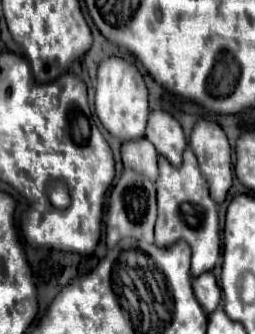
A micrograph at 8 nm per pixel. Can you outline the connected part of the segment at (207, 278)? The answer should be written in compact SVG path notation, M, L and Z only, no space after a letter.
M204 273L204 275L196 277L192 281L192 289L194 289L194 295L196 295L198 303L204 307L204 311L208 315L212 315L216 309L220 309L222 291L220 291L212 273Z

